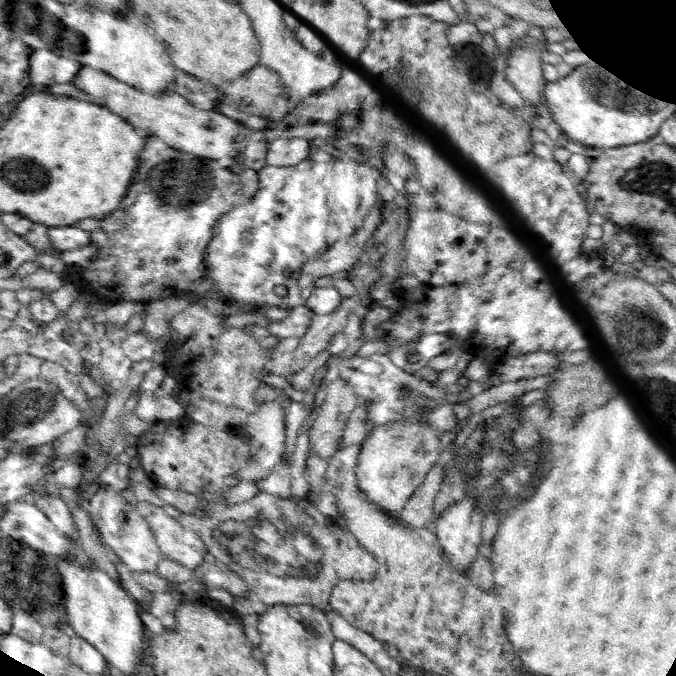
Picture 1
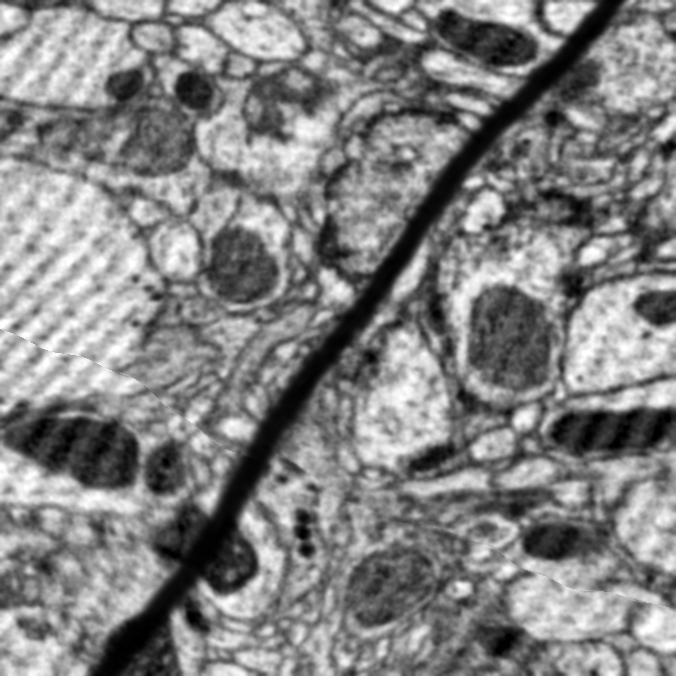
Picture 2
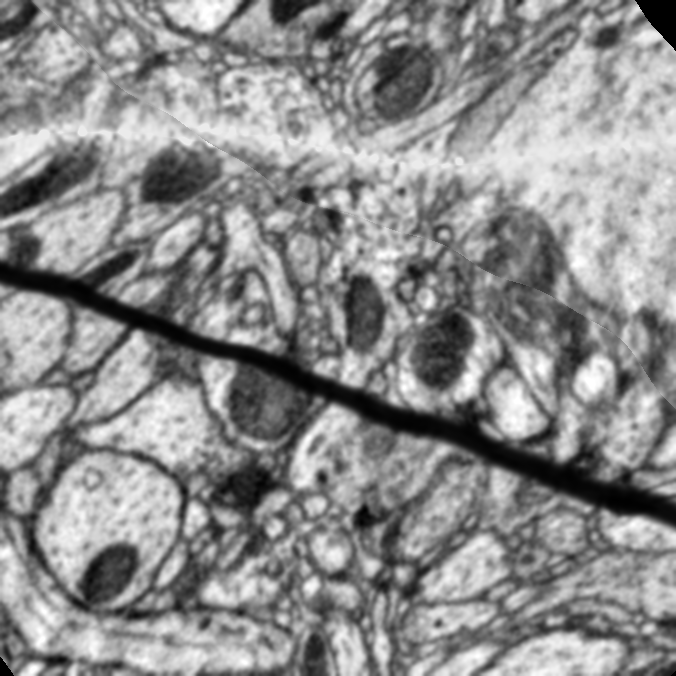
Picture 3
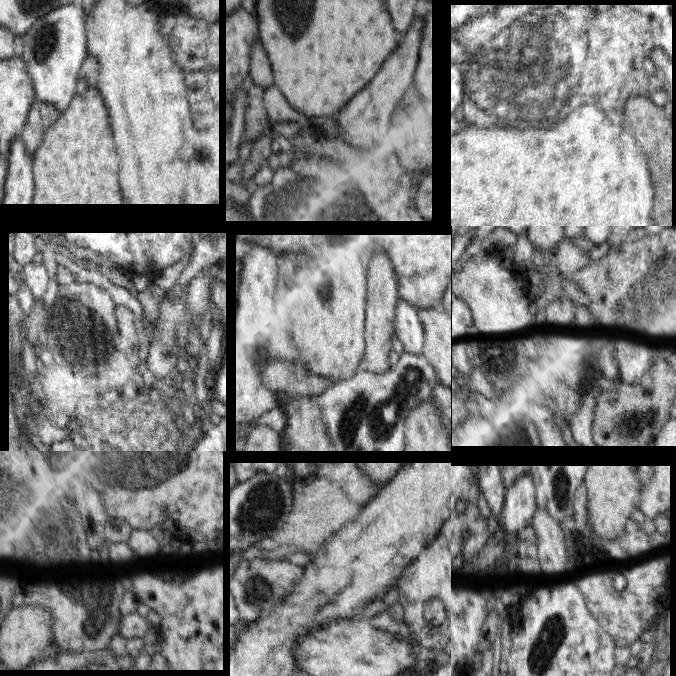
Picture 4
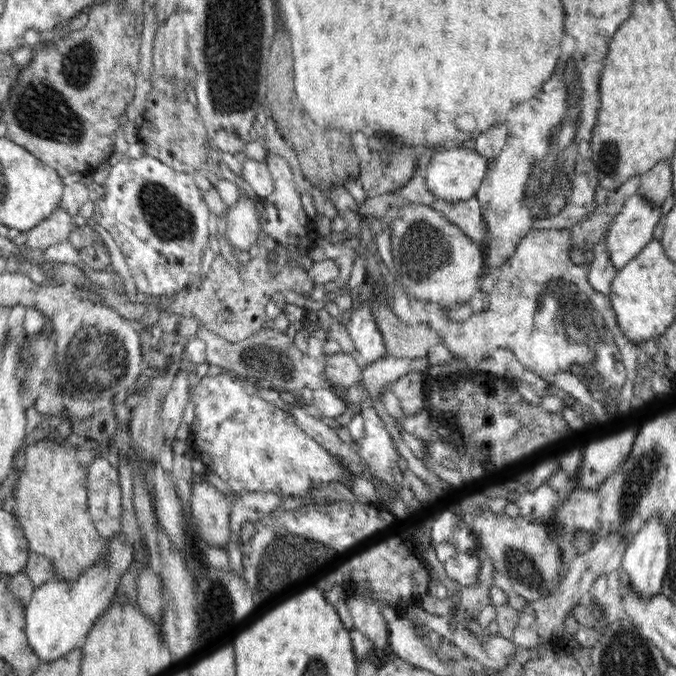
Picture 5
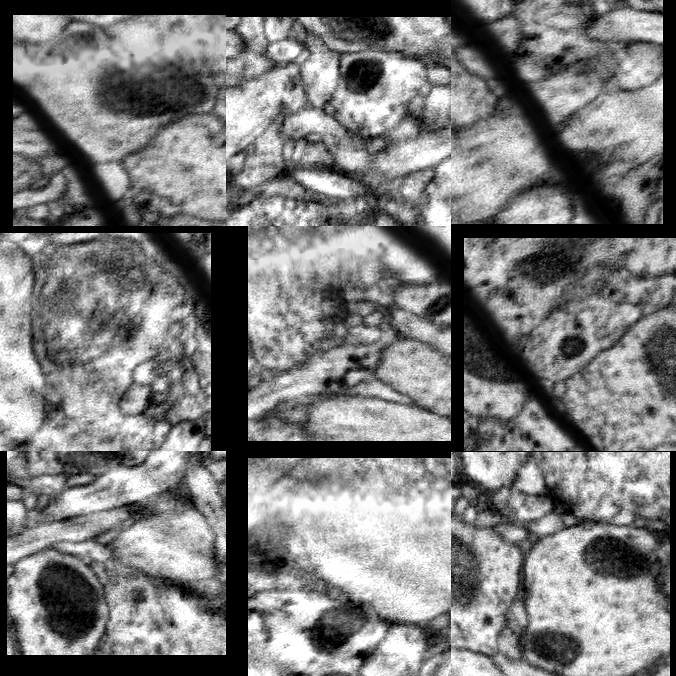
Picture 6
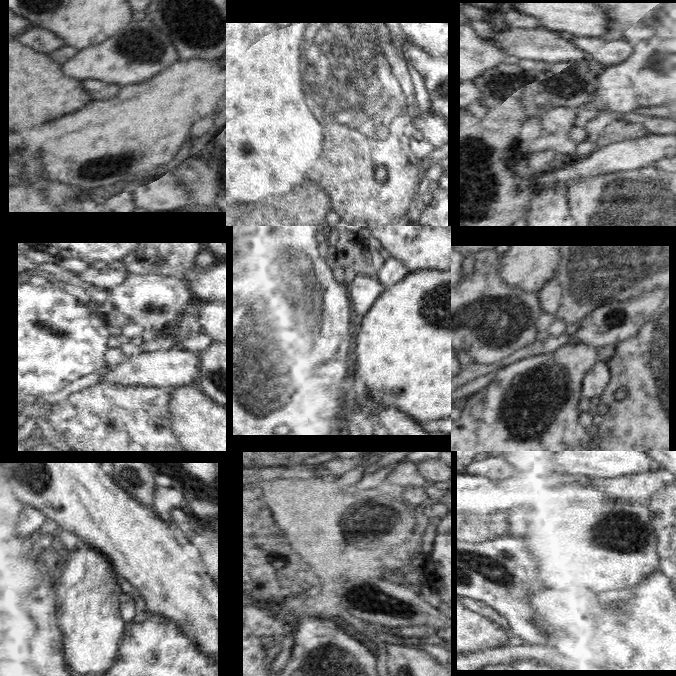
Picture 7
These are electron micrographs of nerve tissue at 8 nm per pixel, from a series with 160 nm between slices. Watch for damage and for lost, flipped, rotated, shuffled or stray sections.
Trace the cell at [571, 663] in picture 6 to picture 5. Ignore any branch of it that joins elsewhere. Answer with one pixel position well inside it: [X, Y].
[297, 673]

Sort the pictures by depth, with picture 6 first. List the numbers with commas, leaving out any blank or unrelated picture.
6, 7, 4, 3, 1, 5, 2

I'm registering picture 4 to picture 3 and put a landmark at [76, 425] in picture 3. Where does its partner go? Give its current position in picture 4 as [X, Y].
[404, 63]

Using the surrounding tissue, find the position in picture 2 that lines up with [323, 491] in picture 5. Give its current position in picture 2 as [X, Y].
[435, 322]

